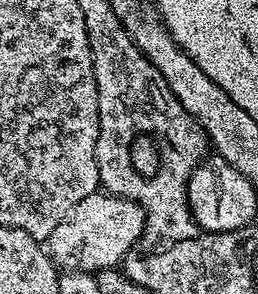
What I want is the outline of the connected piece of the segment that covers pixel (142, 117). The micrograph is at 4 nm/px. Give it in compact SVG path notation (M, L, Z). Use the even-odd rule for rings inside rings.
M98 90L100 131L98 132L98 144L96 145L96 163L98 164L100 186L109 194L115 194L118 198L129 198L132 202L138 203L143 210L146 208L152 210L152 206L154 206L154 184L142 184L142 182L150 182L150 180L144 180L144 172L140 172L138 168L132 166L130 154L134 154L134 148L130 148L130 144L136 146L136 142L142 140L140 132L144 132L146 140L154 136L154 140L148 140L150 144L156 144L158 140L168 142L168 118L160 118L160 104L154 106L154 102L160 102L160 98L154 100L152 96L148 96L144 100L144 96L138 96L138 94L116 94L114 96L114 94L102 94L102 90Z

